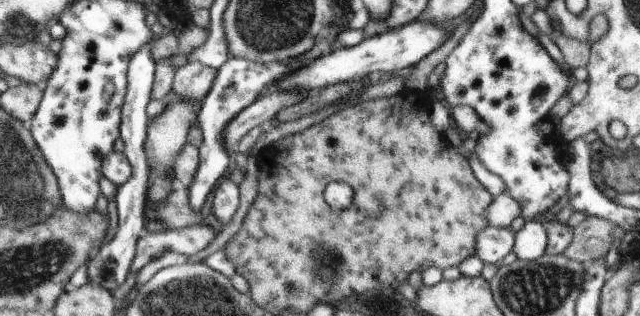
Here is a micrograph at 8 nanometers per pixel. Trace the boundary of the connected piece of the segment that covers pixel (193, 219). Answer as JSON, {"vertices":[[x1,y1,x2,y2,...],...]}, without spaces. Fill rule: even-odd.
{"vertices":[[187,188,179,189,164,201,164,204,151,210,145,203,145,218,161,220,166,229,189,228,200,225,201,214,194,212,188,202]]}

